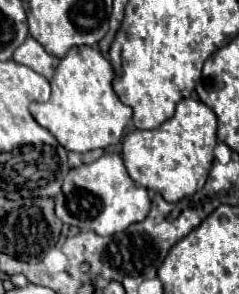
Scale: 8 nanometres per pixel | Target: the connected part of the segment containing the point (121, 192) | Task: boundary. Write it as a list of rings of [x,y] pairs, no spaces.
[[[103,154],[91,164],[69,170],[61,194],[55,196],[55,214],[61,222],[81,230],[93,230],[99,236],[123,232],[131,224],[145,220],[149,206],[151,200],[147,196],[147,188],[133,184],[119,154]]]

